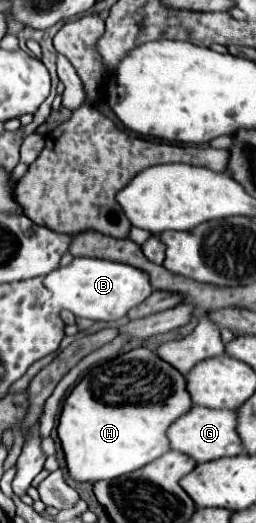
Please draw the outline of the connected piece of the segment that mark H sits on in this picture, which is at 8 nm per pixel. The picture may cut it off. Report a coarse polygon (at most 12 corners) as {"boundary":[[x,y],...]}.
{"boundary":[[145,347],[63,401],[69,475],[95,483],[169,451],[185,377]]}

